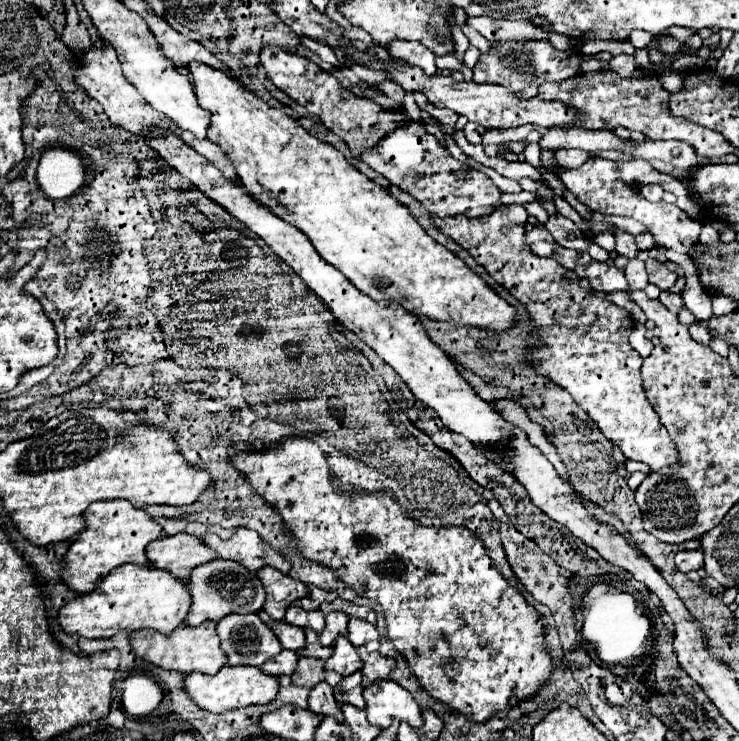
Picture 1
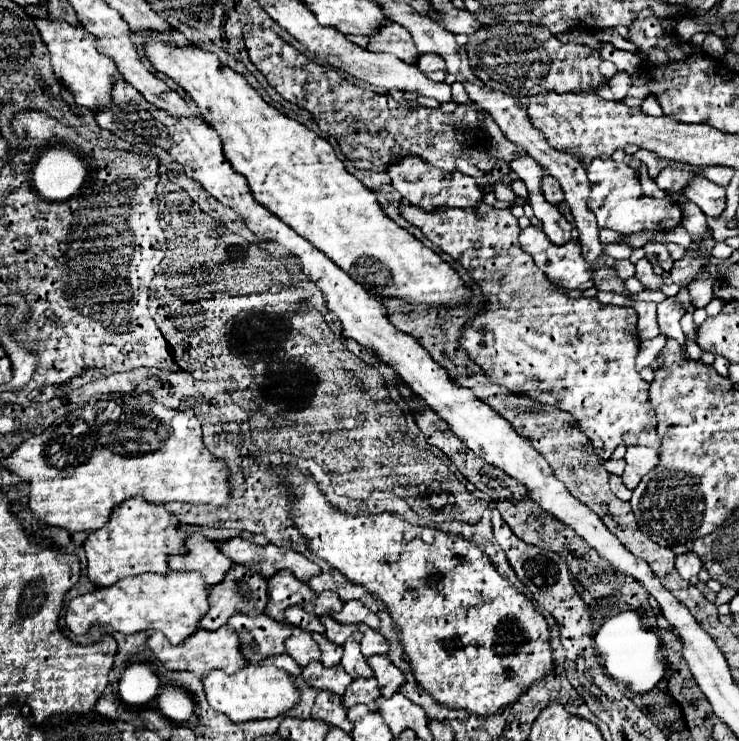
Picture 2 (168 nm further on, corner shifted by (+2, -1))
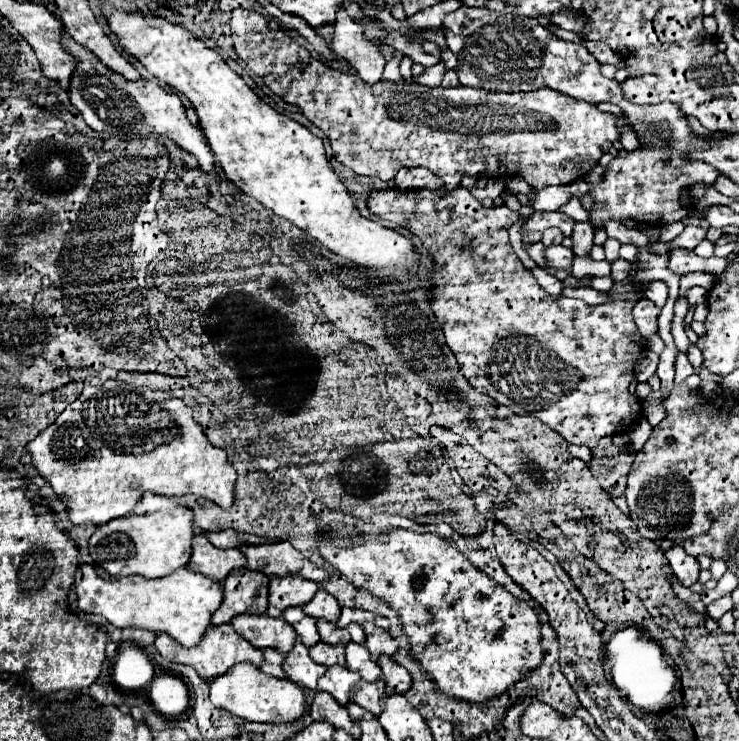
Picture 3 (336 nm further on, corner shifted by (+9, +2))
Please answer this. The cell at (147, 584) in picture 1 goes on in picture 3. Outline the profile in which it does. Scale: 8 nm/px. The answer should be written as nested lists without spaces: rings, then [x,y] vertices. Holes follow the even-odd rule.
[[[83,566],[83,580],[75,586],[79,608],[91,614],[105,616],[117,628],[143,628],[165,632],[179,644],[191,648],[201,642],[205,630],[211,626],[213,612],[221,606],[223,584],[189,568],[175,570],[165,578],[137,578],[125,576],[117,580],[103,580],[91,566]]]

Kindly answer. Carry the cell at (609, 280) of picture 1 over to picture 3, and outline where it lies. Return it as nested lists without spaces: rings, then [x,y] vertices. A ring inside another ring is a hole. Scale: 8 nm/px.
[[[549,246],[545,248],[545,258],[549,260],[549,264],[557,270],[569,270],[571,262],[573,262],[573,252],[565,246]]]

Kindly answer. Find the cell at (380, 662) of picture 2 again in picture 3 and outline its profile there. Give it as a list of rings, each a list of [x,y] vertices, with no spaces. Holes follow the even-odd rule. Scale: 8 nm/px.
[[[381,656],[377,662],[383,668],[383,680],[387,682],[387,694],[405,694],[411,688],[413,684],[411,674],[403,666],[399,666],[393,658]]]

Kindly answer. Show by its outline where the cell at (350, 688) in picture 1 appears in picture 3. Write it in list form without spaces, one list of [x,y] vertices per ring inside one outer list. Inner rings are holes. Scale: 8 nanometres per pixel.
[[[385,680],[361,682],[361,690],[353,694],[353,702],[369,710],[373,716],[381,714],[381,698],[385,696]]]

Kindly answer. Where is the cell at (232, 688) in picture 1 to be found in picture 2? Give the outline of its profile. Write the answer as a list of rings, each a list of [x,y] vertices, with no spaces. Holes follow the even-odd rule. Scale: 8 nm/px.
[[[246,665],[238,669],[232,675],[226,675],[224,671],[212,671],[206,677],[202,677],[206,699],[210,707],[218,713],[224,713],[230,721],[250,721],[250,719],[266,719],[276,717],[296,705],[298,689],[288,673],[276,667],[264,667],[264,665]]]

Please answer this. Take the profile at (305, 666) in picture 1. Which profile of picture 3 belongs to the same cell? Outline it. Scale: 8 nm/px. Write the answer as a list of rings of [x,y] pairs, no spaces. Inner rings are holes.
[[[333,666],[327,670],[325,678],[321,678],[319,690],[329,692],[341,706],[347,706],[351,700],[351,690],[355,690],[359,682],[361,682],[359,674],[353,674],[351,670],[341,666]]]

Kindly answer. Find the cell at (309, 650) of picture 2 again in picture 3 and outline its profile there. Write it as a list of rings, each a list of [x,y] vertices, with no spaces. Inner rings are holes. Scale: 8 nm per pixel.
[[[297,640],[293,650],[287,654],[283,668],[287,672],[287,678],[291,678],[299,686],[309,688],[313,692],[317,692],[317,680],[327,672],[325,666],[311,660],[309,650],[307,650],[307,646],[301,644],[301,640]]]

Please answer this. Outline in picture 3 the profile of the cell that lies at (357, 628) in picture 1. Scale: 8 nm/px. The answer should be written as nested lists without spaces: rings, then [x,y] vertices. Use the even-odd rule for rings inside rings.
[[[363,624],[363,630],[365,630],[365,646],[367,650],[371,652],[371,656],[377,660],[381,654],[387,654],[387,656],[393,656],[399,648],[399,642],[395,638],[391,638],[391,634],[375,624]]]

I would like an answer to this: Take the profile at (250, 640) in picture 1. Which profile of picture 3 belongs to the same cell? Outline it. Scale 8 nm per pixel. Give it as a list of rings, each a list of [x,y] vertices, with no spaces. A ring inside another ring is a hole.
[[[241,614],[231,622],[233,630],[257,648],[275,648],[289,652],[295,644],[297,634],[283,618],[269,618],[267,614]]]

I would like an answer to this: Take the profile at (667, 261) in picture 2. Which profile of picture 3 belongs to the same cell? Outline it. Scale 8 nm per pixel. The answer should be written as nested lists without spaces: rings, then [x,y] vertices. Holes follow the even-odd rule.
[[[685,226],[685,230],[671,242],[675,246],[681,246],[681,248],[687,248],[687,250],[693,250],[707,234],[707,228],[701,228],[701,226]]]

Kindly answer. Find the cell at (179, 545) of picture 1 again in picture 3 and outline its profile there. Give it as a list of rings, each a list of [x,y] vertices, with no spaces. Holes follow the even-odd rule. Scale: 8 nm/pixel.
[[[197,534],[193,538],[193,554],[187,568],[201,572],[209,578],[223,580],[231,570],[245,568],[245,566],[247,566],[247,560],[237,548],[231,548],[231,550],[215,548],[205,534]]]

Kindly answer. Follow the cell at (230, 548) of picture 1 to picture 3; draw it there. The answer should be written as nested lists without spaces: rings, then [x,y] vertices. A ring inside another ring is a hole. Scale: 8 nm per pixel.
[[[289,542],[263,544],[263,546],[241,546],[239,550],[245,554],[249,570],[263,572],[267,576],[301,574],[303,578],[311,578],[313,582],[329,580],[329,572],[325,568],[319,568],[315,562],[307,560]]]

